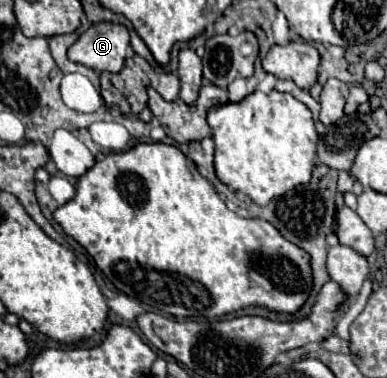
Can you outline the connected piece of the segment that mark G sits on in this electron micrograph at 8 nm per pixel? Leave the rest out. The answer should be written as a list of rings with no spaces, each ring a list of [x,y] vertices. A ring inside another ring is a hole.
[[[93,24],[69,48],[69,60],[83,64],[95,72],[119,72],[125,64],[129,48],[129,32],[123,24]]]

